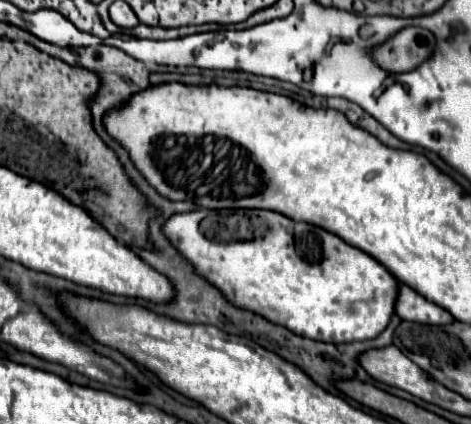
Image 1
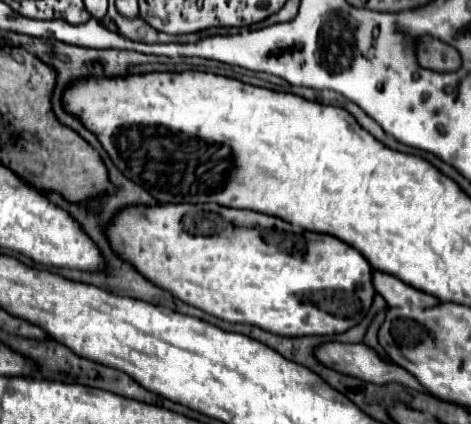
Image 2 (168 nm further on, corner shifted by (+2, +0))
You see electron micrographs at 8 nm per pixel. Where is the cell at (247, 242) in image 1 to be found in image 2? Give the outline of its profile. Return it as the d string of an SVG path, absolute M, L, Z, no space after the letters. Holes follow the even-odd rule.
M213 203L127 207L109 225L107 237L123 259L131 261L149 281L171 291L177 299L223 321L257 325L275 335L305 337L345 333L369 313L375 297L373 267L357 249L337 237L305 231L279 217L257 211Z

